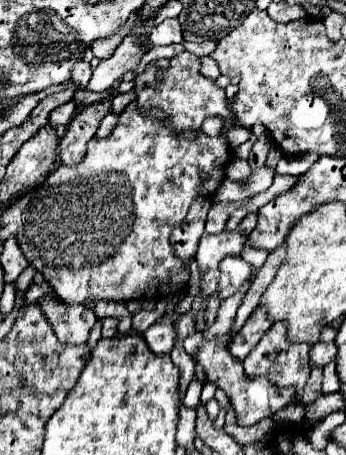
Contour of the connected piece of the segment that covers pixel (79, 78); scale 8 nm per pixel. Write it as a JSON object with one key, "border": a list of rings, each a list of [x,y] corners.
{"border":[[[79,61],[75,67],[73,67],[73,75],[71,75],[73,83],[79,85],[79,89],[85,89],[89,79],[91,79],[91,65],[85,63],[85,61]]]}

